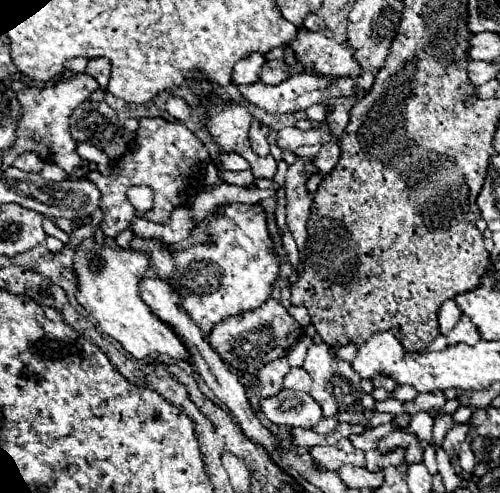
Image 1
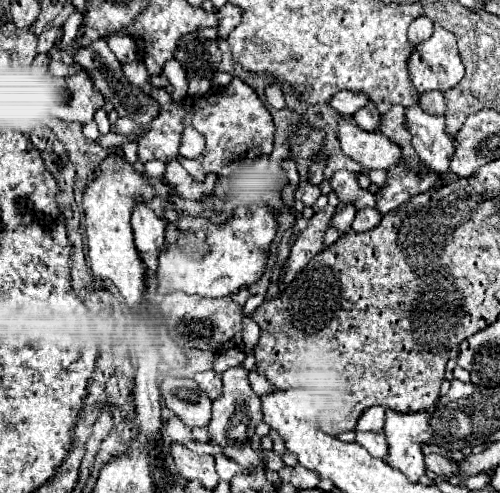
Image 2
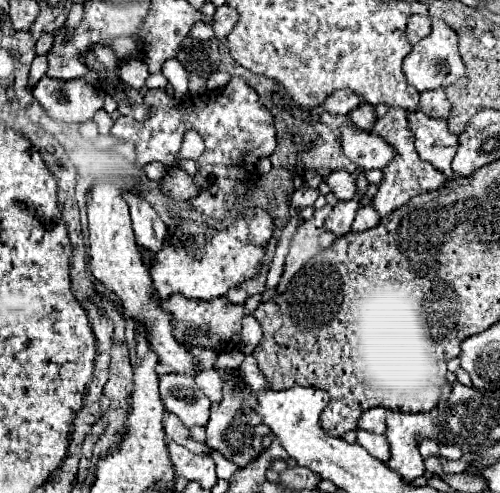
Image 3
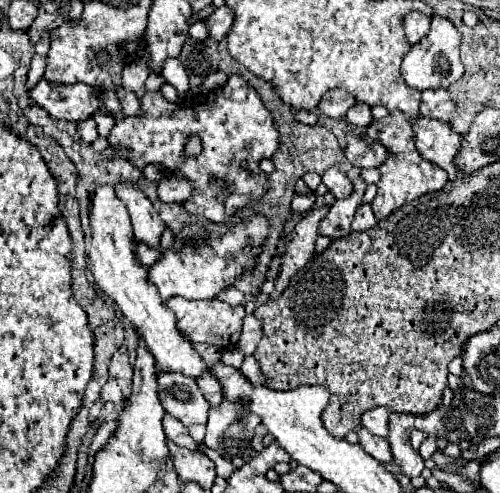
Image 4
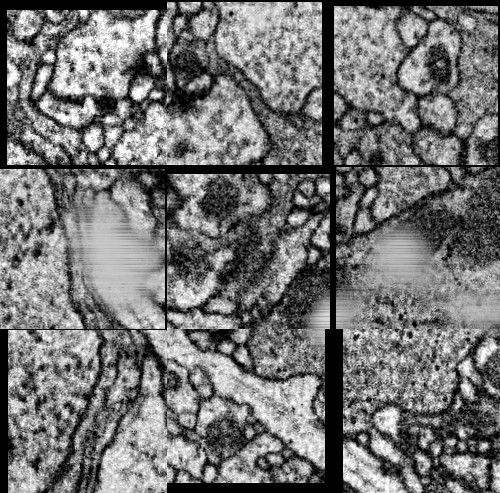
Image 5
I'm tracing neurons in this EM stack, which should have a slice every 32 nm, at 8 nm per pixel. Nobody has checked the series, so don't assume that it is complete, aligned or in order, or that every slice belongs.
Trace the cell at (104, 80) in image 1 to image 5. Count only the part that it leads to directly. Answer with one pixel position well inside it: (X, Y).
(204, 25)

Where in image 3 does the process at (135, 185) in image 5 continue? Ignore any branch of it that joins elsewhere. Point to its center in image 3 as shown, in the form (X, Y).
(150, 231)

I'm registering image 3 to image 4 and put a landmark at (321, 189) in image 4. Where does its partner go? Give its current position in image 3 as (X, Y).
(321, 189)

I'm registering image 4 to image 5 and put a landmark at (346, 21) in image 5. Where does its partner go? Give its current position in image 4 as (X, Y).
(348, 15)

